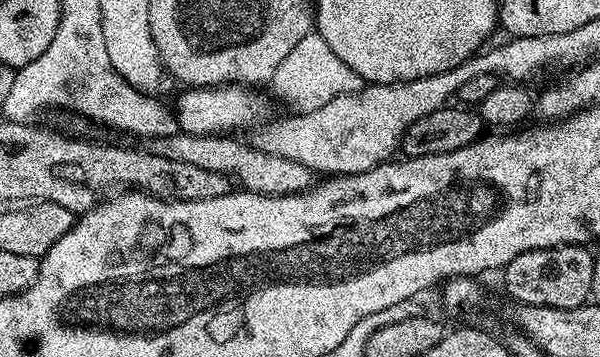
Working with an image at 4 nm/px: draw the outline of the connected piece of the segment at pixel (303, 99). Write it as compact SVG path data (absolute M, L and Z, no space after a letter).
M313 31L306 35L306 39L301 39L286 59L278 66L278 71L274 71L270 82L270 90L280 101L285 101L289 105L293 114L309 113L318 111L318 107L323 107L330 103L330 99L338 99L338 95L350 95L354 91L363 89L365 82L326 43L320 38L319 33Z

